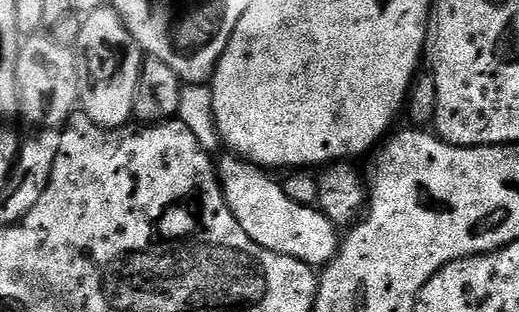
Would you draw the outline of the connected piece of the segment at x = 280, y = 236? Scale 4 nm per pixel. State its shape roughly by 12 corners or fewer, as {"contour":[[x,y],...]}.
{"contour":[[231,153],[218,174],[246,237],[323,269],[337,228]]}

